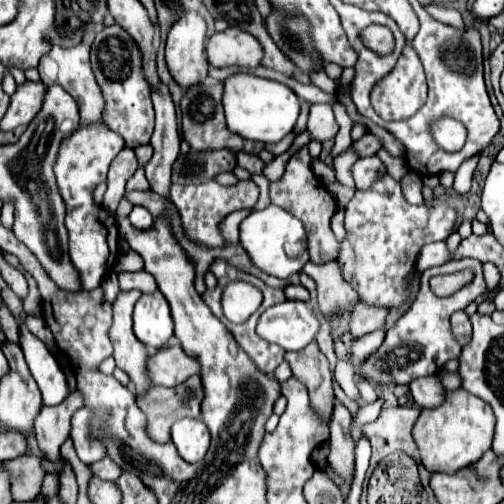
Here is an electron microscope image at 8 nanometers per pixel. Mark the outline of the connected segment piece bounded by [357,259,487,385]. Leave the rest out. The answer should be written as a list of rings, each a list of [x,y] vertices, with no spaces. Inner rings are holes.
[[[459,259],[459,261],[449,261],[441,267],[433,267],[421,273],[421,283],[419,283],[419,291],[415,301],[411,303],[411,307],[407,309],[407,313],[395,323],[393,329],[387,331],[387,337],[383,341],[383,345],[379,347],[379,351],[365,363],[361,363],[357,367],[357,373],[371,377],[375,383],[381,385],[407,385],[417,377],[427,377],[427,375],[435,375],[439,373],[445,363],[449,359],[457,359],[463,351],[461,343],[455,339],[451,325],[449,325],[449,317],[459,311],[465,309],[471,301],[475,301],[483,291],[487,289],[485,279],[483,279],[483,269],[481,263],[475,259]],[[461,269],[473,269],[475,271],[475,279],[471,281],[471,285],[459,289],[457,293],[453,293],[451,297],[437,297],[431,287],[429,287],[429,279],[435,275],[447,275],[447,273],[455,273]]]

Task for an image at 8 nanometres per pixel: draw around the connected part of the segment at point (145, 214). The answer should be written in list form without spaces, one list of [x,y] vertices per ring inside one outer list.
[[[133,207],[131,215],[129,215],[129,221],[137,229],[149,229],[151,223],[153,223],[153,215],[143,207]]]

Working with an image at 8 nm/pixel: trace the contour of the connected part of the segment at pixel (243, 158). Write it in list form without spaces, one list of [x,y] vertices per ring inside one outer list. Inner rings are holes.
[[[237,153],[237,165],[247,169],[251,175],[261,173],[263,171],[263,161],[257,155],[247,155],[247,153]]]

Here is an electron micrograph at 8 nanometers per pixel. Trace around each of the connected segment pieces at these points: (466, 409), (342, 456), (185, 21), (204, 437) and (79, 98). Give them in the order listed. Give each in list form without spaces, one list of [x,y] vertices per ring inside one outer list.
[[[455,389],[445,393],[445,401],[439,407],[421,409],[421,415],[413,427],[413,439],[421,451],[421,461],[427,471],[455,473],[461,467],[475,463],[487,449],[491,449],[493,427],[495,415],[491,405],[465,389]]]
[[[335,397],[333,401],[333,413],[331,413],[331,453],[329,461],[333,469],[347,479],[347,483],[353,477],[353,461],[355,461],[355,445],[349,435],[349,423],[351,423],[351,413],[347,407]]]
[[[187,11],[169,31],[165,59],[171,75],[183,89],[197,85],[207,77],[209,63],[205,55],[205,41],[207,23],[197,11]]]
[[[179,419],[171,427],[171,439],[185,461],[201,461],[209,449],[209,429],[201,419]]]
[[[79,43],[71,49],[61,47],[61,45],[53,45],[51,51],[39,61],[39,73],[41,73],[41,81],[45,85],[61,85],[67,93],[73,95],[73,99],[79,105],[79,113],[81,113],[81,125],[87,125],[91,121],[101,121],[101,111],[103,111],[103,95],[101,89],[95,81],[91,63],[89,63],[89,45],[87,43]]]

